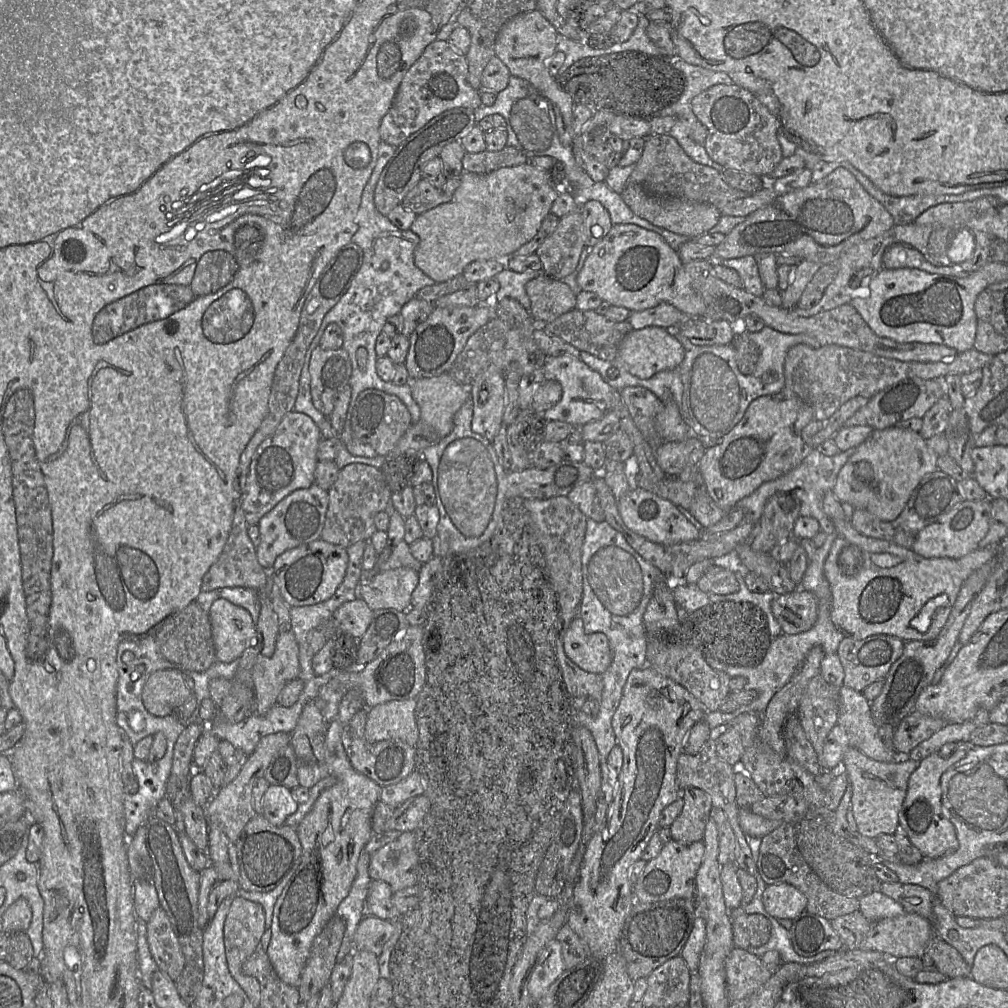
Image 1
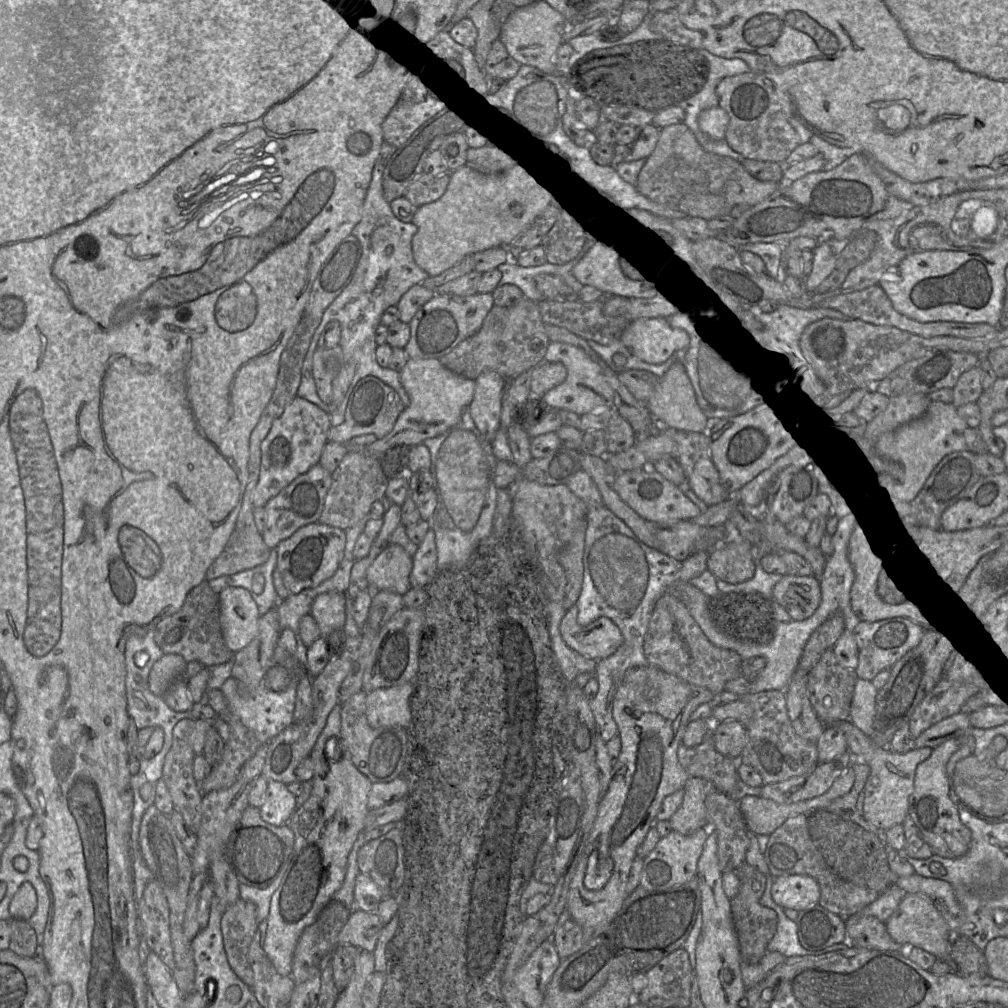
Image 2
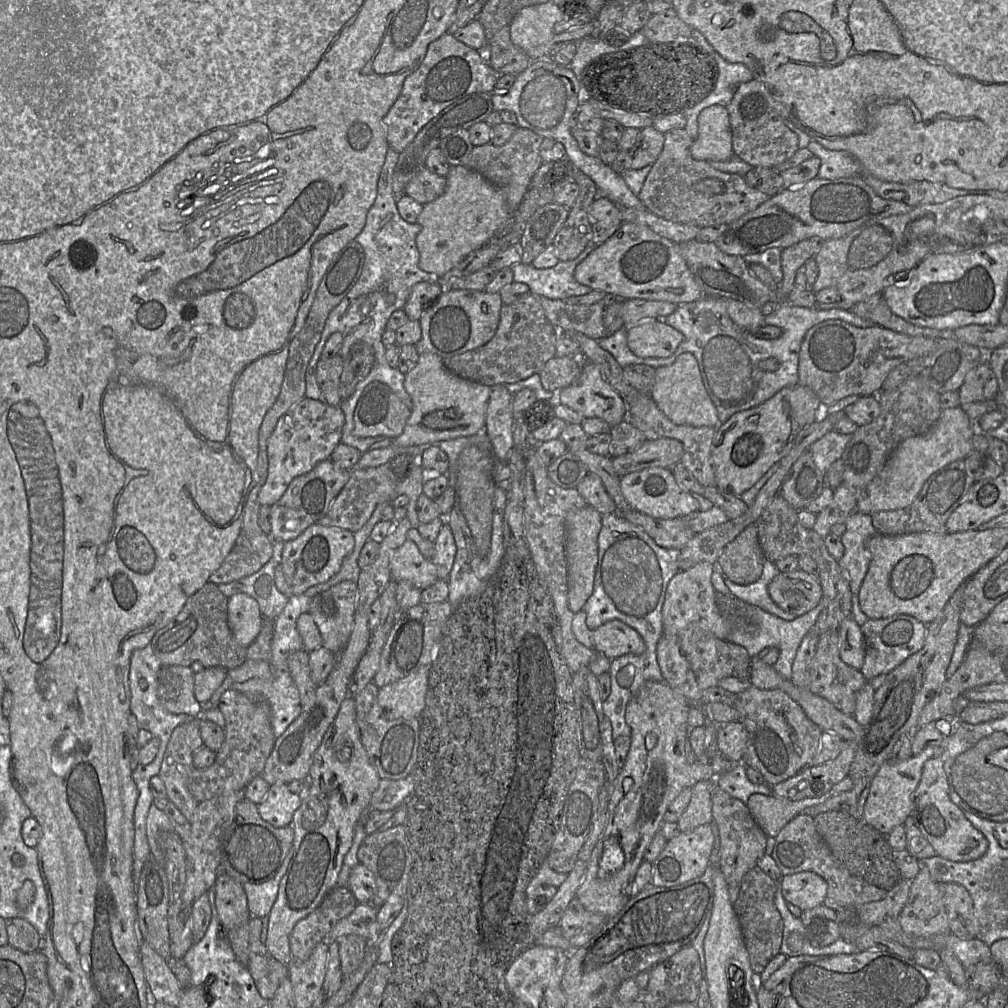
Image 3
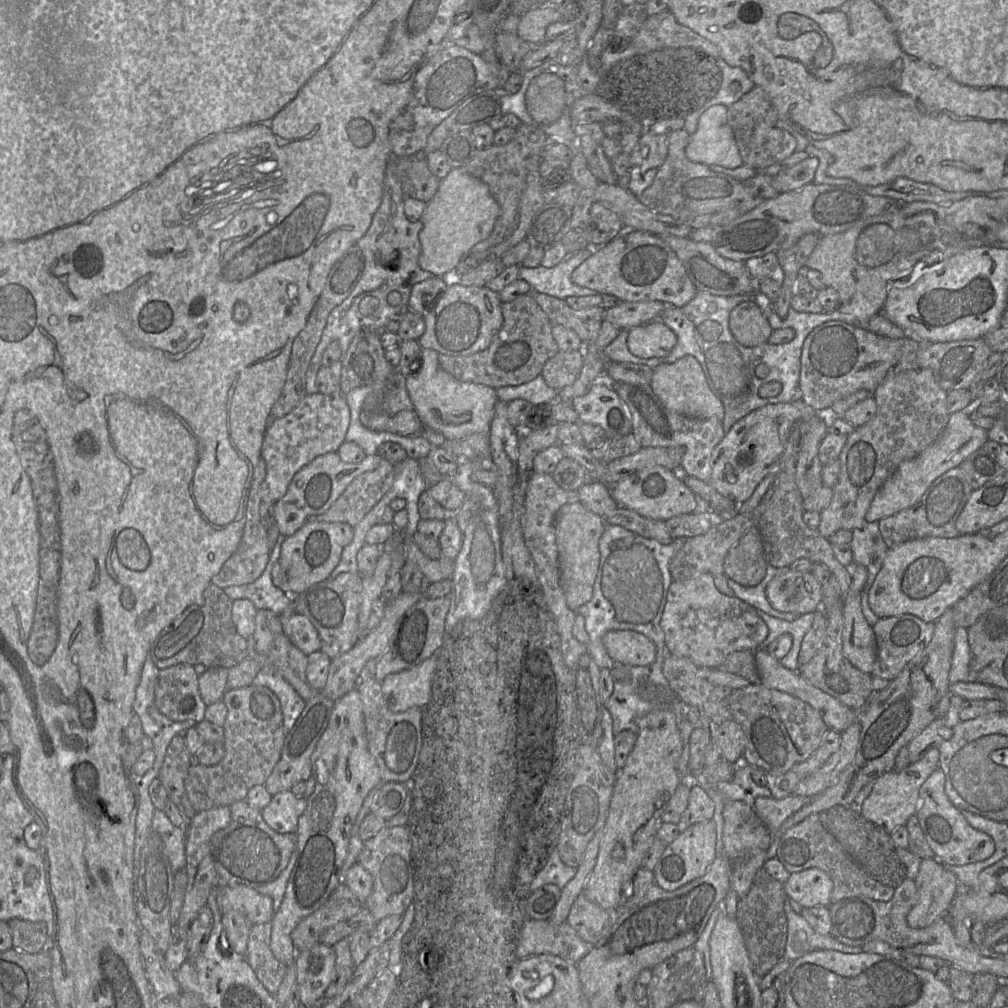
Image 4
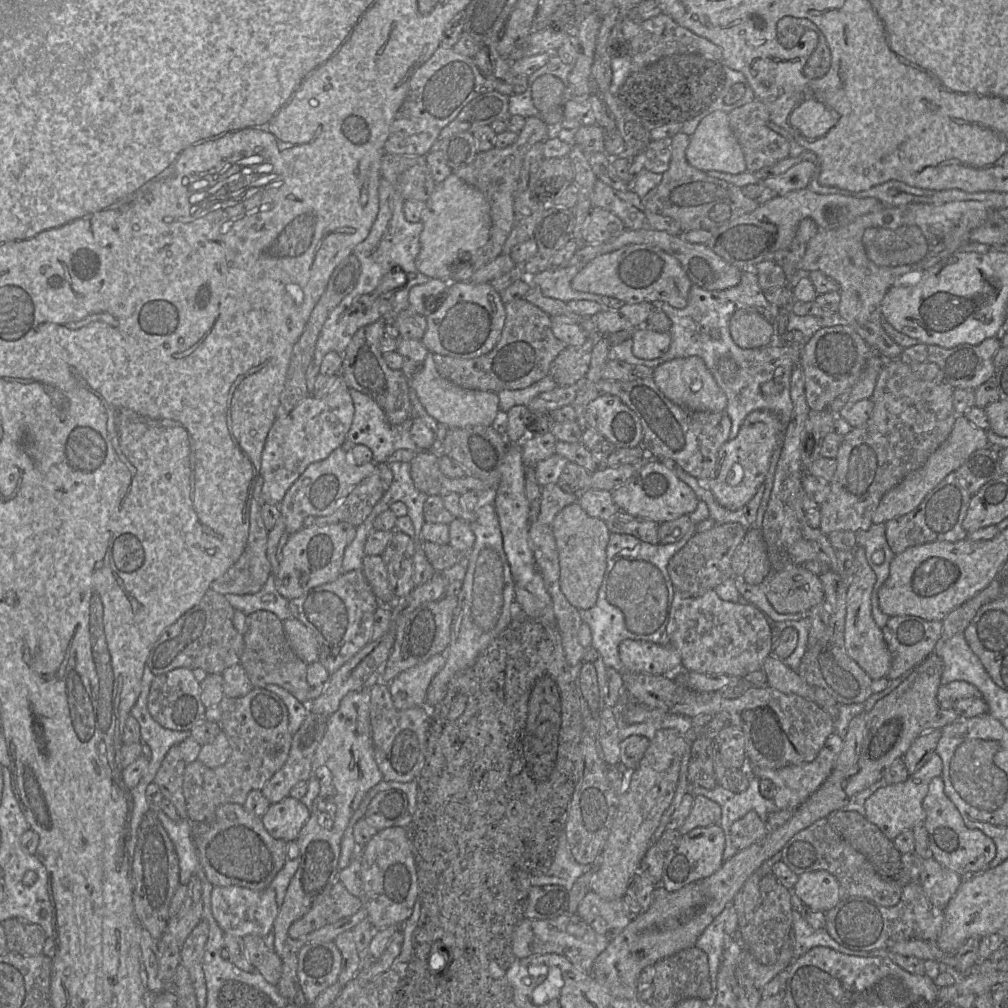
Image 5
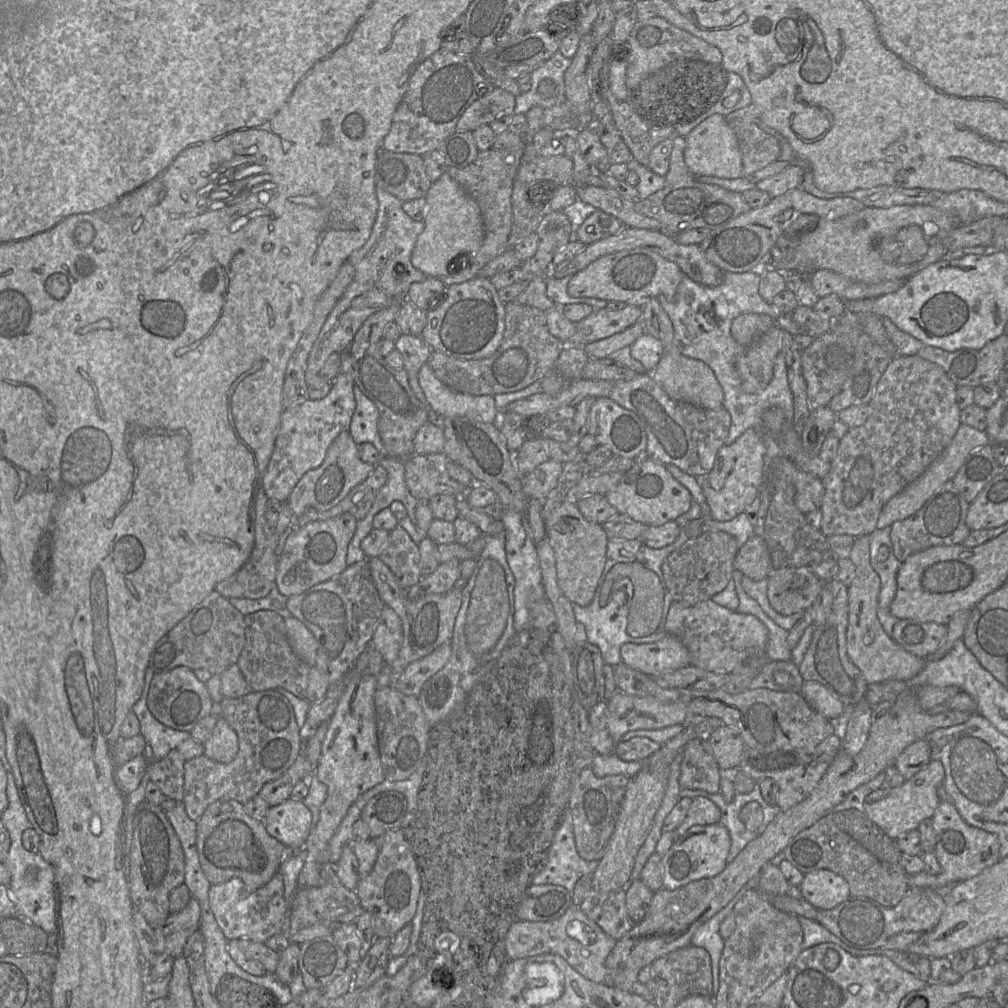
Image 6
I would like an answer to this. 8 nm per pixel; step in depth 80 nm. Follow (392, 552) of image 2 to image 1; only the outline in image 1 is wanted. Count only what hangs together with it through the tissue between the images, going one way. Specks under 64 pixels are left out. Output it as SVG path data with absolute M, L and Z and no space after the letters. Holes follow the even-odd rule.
M399 567L375 572L371 579L361 581L356 586L356 598L364 600L373 611L379 609L396 609L406 611L410 607L412 592L418 582L418 572L407 567Z

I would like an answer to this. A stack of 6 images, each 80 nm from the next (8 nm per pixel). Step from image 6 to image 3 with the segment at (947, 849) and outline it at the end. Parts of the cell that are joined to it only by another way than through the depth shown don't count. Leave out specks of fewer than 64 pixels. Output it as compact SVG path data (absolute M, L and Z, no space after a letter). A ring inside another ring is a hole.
M940 755L933 756L923 766L919 785L914 792L911 814L939 857L953 862L968 862L982 857L988 849L987 838L965 817L962 809L952 802L943 759Z

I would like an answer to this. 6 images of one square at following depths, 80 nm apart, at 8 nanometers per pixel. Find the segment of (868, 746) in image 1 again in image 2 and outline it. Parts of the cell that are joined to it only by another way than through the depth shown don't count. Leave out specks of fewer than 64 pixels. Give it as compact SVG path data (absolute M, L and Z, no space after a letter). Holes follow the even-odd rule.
M857 679L848 718L869 737L873 731L877 691L872 681Z

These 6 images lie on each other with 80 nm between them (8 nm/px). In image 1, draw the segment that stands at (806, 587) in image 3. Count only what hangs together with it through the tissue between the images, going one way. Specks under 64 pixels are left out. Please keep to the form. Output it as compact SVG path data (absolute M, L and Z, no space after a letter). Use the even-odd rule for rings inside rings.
M797 587L794 591L776 595L772 612L782 632L798 634L809 630L817 620L817 600L810 591Z

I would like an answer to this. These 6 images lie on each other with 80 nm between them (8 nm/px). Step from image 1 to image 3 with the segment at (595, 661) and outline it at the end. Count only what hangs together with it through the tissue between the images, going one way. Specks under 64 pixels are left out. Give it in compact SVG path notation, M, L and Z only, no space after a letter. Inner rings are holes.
M583 611L574 615L572 632L578 642L609 659L626 654L641 655L646 651L642 636L628 625L620 621L609 621L590 630Z

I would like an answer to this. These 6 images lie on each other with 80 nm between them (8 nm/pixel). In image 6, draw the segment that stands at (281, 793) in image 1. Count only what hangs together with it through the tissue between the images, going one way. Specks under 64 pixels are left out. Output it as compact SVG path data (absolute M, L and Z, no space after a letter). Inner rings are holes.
M291 797L267 811L264 824L267 832L290 850L303 849L312 831L312 813L302 800Z

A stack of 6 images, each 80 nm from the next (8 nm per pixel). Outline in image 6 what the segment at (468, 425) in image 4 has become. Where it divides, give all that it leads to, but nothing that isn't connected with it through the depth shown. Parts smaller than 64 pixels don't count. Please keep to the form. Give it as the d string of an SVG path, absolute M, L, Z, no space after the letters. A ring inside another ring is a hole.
M428 363L420 368L418 380L429 406L443 417L467 416L485 423L499 422L494 396L457 392L442 383Z

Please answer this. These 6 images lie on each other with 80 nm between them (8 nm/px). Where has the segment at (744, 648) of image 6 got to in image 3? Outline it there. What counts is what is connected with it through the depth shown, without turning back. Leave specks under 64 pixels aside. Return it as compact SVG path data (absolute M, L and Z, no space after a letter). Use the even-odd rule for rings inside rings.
M703 561L693 567L679 571L669 582L662 607L663 632L671 635L682 635L684 630L703 630L718 639L726 640L731 629L737 626L724 616L716 603L717 592L711 577L716 566Z

